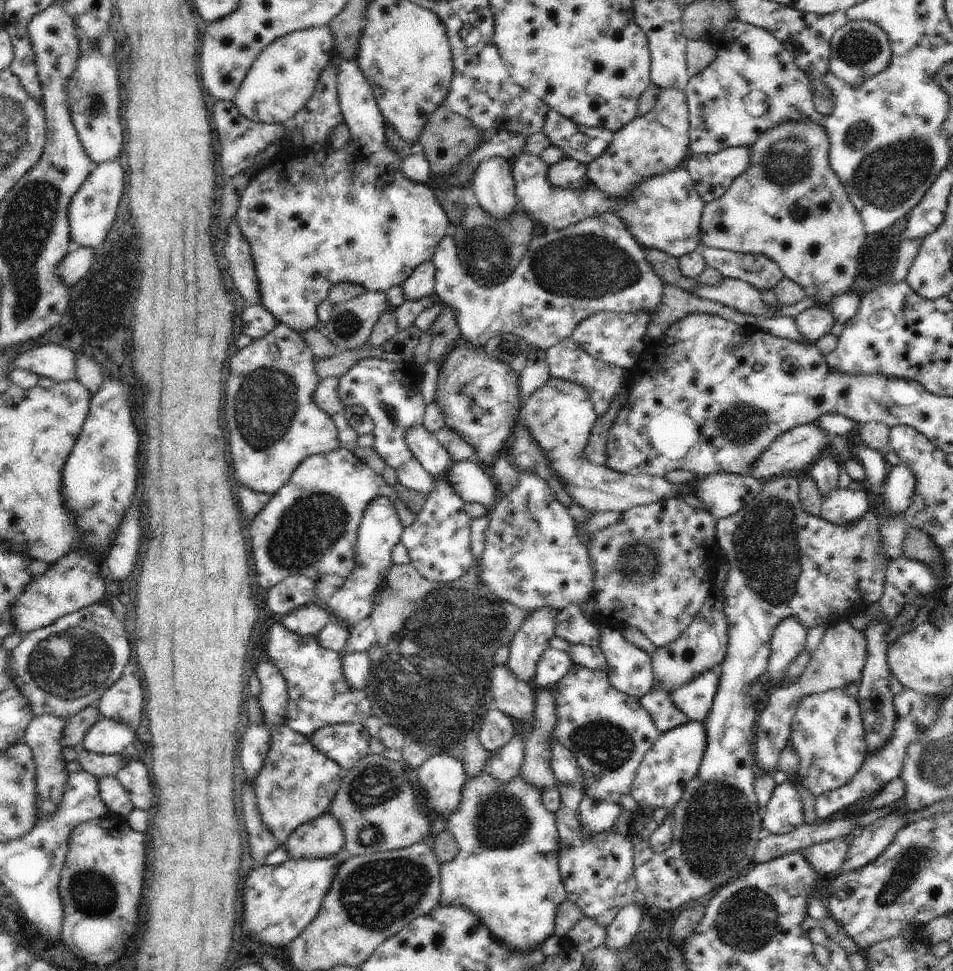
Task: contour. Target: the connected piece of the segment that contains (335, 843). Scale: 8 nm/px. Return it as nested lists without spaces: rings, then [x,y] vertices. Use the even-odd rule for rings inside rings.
[[[324,814],[299,828],[296,828],[284,850],[290,859],[298,858],[330,858],[338,854],[346,842],[344,830],[340,822],[332,814]]]

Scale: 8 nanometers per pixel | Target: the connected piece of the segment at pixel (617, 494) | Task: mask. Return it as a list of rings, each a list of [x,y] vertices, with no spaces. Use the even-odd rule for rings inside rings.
[[[551,377],[528,398],[519,410],[516,421],[530,432],[532,440],[544,450],[546,458],[550,460],[550,468],[558,474],[575,504],[586,508],[588,512],[624,513],[636,506],[648,506],[666,498],[695,494],[695,482],[676,486],[664,477],[648,474],[626,475],[611,470],[606,465],[594,466],[592,462],[588,462],[582,455],[590,440],[596,418],[598,415],[594,404],[584,386],[570,380]]]

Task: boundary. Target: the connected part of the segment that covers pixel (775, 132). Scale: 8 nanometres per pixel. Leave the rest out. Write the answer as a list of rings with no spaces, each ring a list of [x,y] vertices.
[[[788,120],[758,136],[750,146],[750,168],[740,174],[718,200],[706,203],[701,215],[700,240],[703,246],[743,254],[764,254],[780,266],[783,276],[816,298],[815,306],[826,306],[840,294],[851,292],[860,265],[860,248],[866,240],[866,228],[858,210],[846,198],[846,192],[830,170],[830,140],[816,122]]]

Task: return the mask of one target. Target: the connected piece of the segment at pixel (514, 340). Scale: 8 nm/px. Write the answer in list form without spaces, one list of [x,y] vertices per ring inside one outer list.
[[[508,333],[492,338],[485,346],[484,350],[490,356],[508,364],[518,376],[528,364],[528,354],[530,354],[530,345],[516,334]]]

